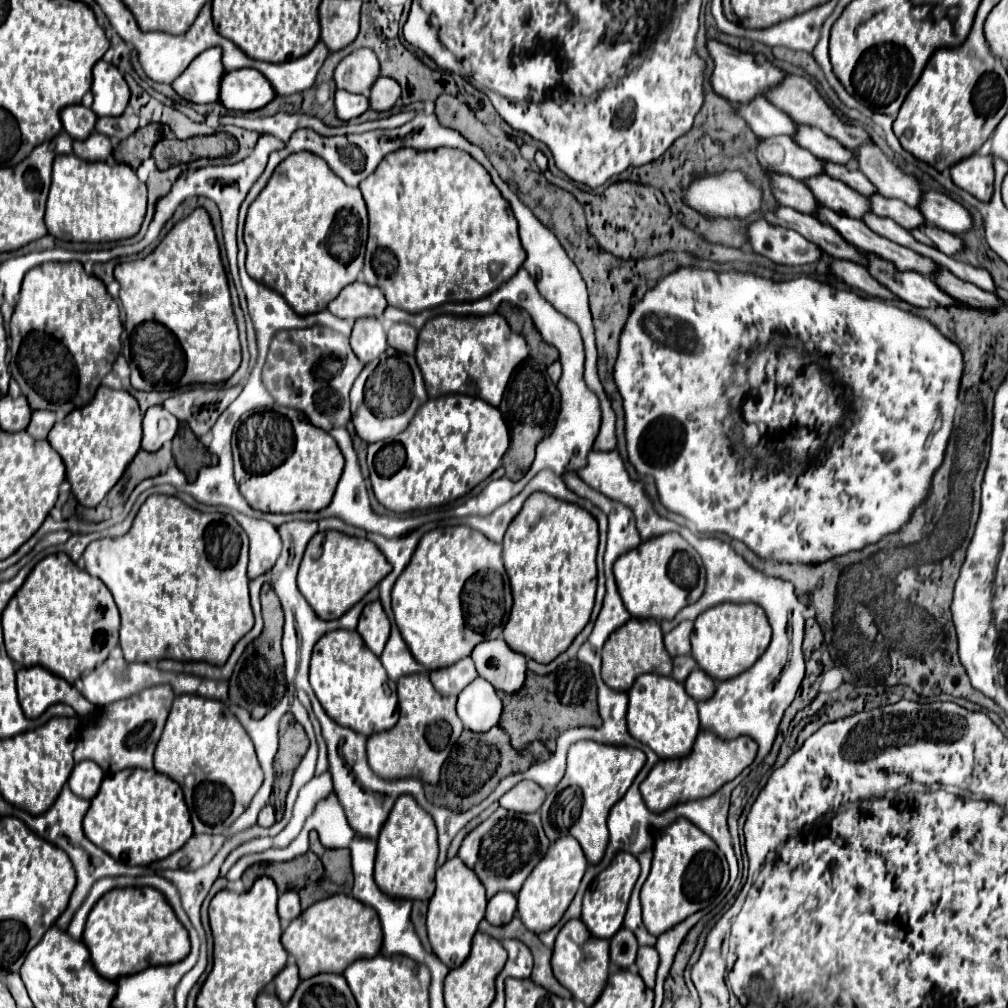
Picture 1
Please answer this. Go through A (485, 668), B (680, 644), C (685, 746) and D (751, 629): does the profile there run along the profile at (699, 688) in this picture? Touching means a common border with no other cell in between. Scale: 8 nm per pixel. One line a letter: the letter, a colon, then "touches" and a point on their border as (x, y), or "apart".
A: apart
B: apart
C: touches (688, 693)
D: touches (706, 673)

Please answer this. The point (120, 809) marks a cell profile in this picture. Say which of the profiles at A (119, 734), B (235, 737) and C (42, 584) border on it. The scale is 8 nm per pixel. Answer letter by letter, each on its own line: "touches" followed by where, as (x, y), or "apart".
A: touches (129, 767)
B: touches (182, 792)
C: apart

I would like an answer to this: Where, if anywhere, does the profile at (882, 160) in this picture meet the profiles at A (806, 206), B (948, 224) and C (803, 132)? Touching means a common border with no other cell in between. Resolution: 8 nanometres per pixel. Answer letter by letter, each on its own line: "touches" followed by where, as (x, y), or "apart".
A: apart
B: touches (923, 197)
C: touches (855, 156)

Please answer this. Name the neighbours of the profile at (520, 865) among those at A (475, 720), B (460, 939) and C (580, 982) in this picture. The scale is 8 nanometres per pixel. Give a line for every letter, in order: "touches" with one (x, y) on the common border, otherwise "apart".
A: apart
B: touches (475, 873)
C: apart

